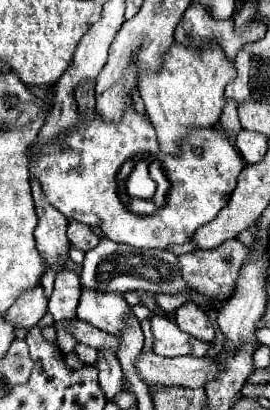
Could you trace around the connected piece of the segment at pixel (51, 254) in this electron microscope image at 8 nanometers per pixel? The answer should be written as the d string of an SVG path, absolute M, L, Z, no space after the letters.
M31 176L31 188L33 188L33 200L39 216L39 224L35 228L35 240L37 248L45 258L45 266L53 268L65 268L65 262L69 258L69 240L65 236L67 230L67 218L55 206L51 206L39 186L39 180Z

